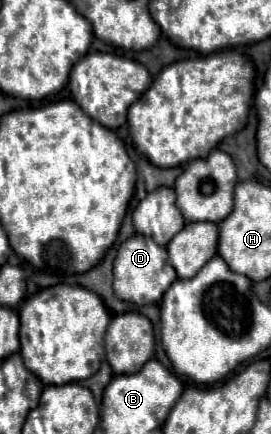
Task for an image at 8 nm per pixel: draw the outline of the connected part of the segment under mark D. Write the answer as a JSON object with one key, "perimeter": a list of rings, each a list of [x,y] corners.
{"perimeter":[[[133,235],[121,243],[113,263],[113,291],[119,299],[135,305],[159,303],[165,289],[177,279],[175,269],[167,263],[167,249],[159,247],[151,237]]]}

